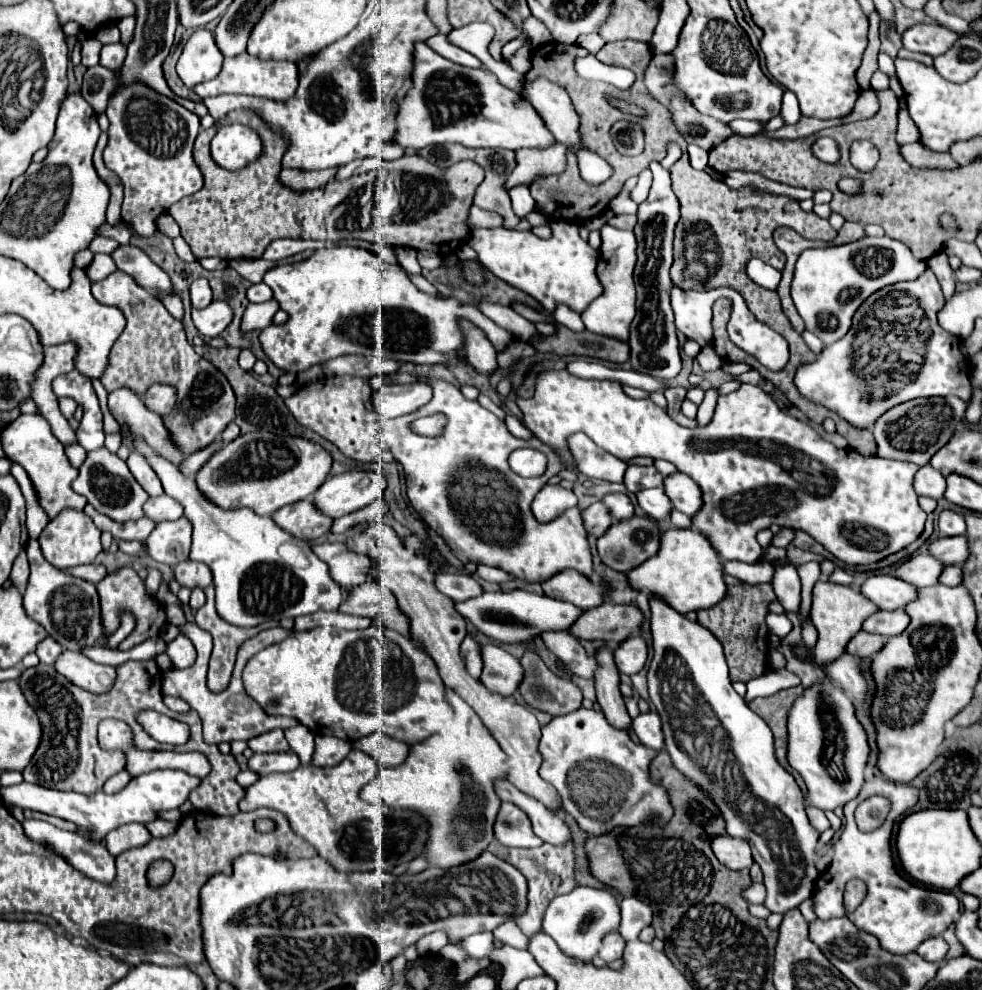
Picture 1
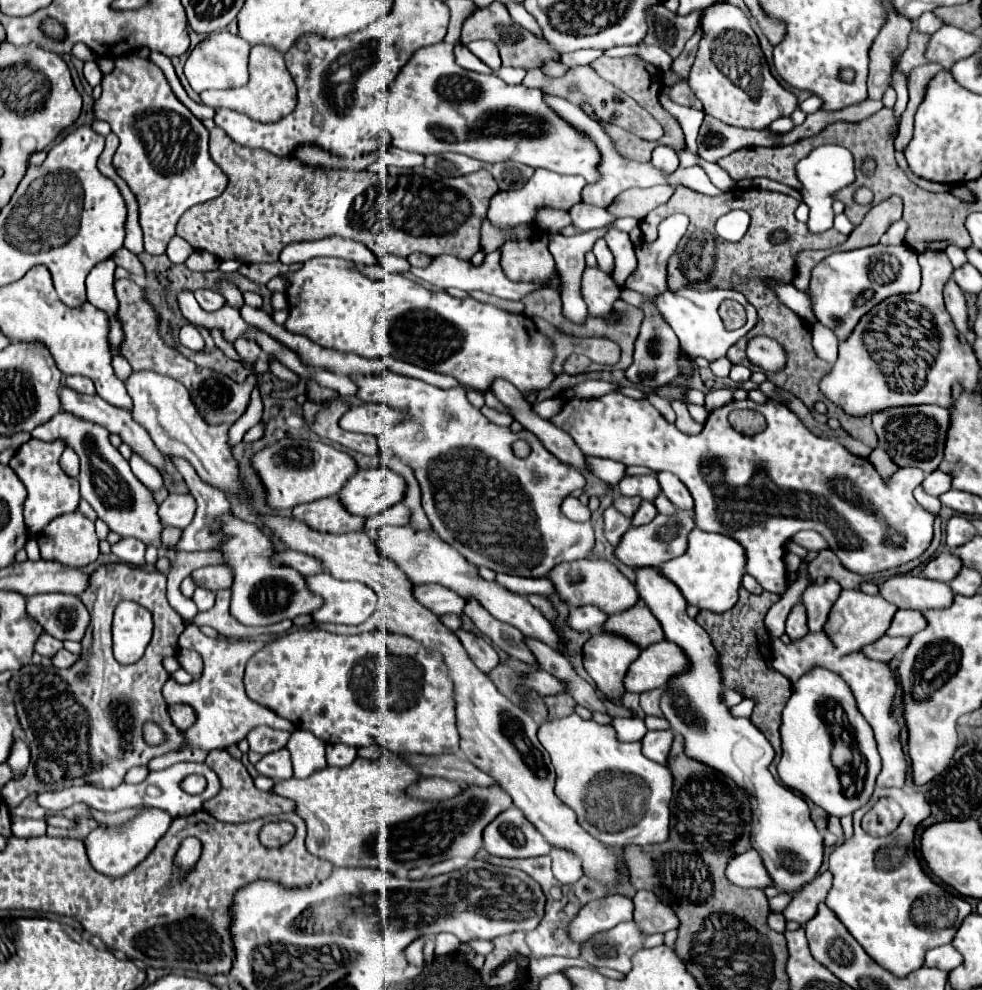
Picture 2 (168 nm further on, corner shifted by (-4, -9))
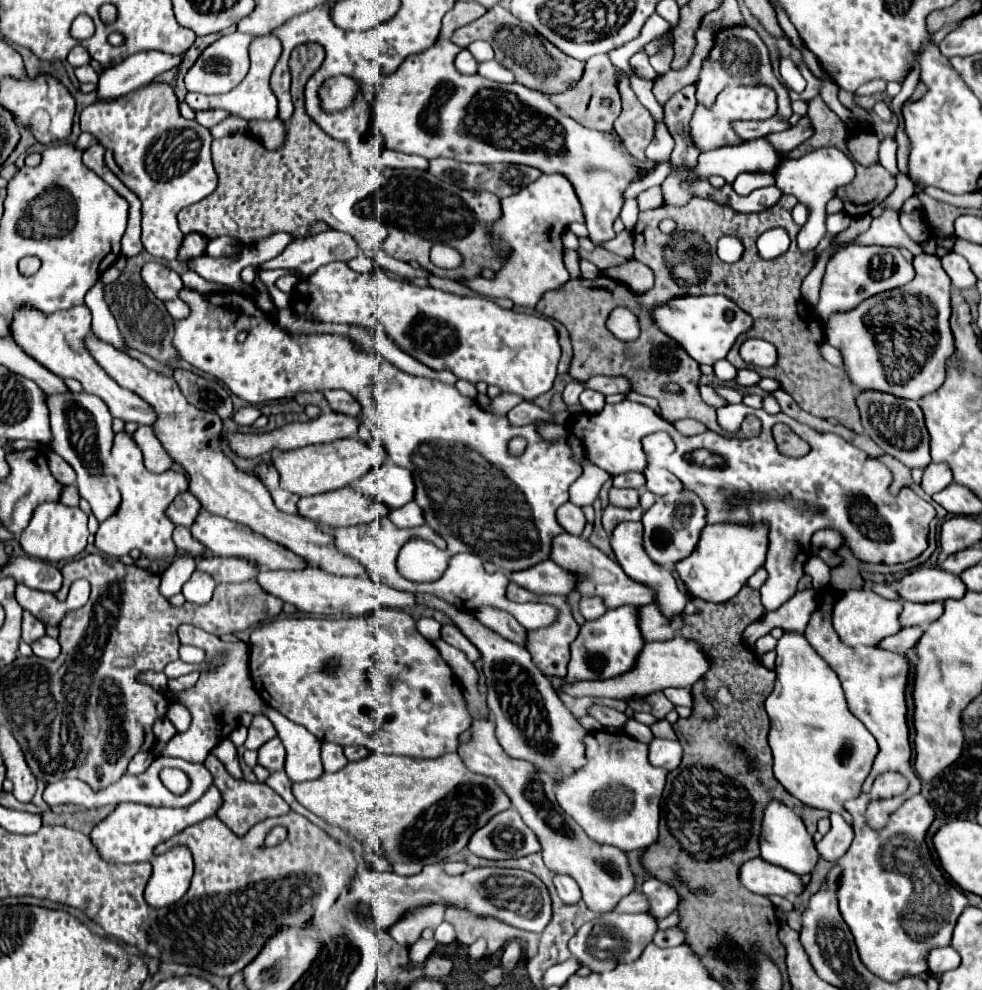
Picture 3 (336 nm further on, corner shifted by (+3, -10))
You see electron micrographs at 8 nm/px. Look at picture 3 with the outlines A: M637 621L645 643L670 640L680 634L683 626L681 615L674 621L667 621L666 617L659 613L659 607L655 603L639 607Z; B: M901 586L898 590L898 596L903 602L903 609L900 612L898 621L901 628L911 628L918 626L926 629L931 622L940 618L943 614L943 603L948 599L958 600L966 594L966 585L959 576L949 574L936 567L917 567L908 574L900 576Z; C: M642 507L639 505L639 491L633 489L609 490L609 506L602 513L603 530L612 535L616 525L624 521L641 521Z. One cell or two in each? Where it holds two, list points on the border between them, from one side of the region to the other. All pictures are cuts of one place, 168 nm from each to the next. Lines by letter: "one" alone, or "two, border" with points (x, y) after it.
A: one
B: two, border (943, 602), (919, 603), (906, 601), (903, 603)
C: two, border (609, 505), (627, 508), (639, 505)

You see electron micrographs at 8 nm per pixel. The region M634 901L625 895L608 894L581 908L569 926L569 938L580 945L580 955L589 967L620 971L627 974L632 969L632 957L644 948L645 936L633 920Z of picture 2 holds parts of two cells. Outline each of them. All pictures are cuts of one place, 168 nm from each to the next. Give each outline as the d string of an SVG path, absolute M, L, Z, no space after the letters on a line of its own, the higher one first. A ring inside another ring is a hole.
M609 893L581 908L573 922L570 922L569 938L581 946L593 935L605 932L624 921L631 921L633 916L633 898Z
M624 921L584 941L580 955L589 967L607 967L627 974L632 969L632 957L644 948L645 936L636 921Z

